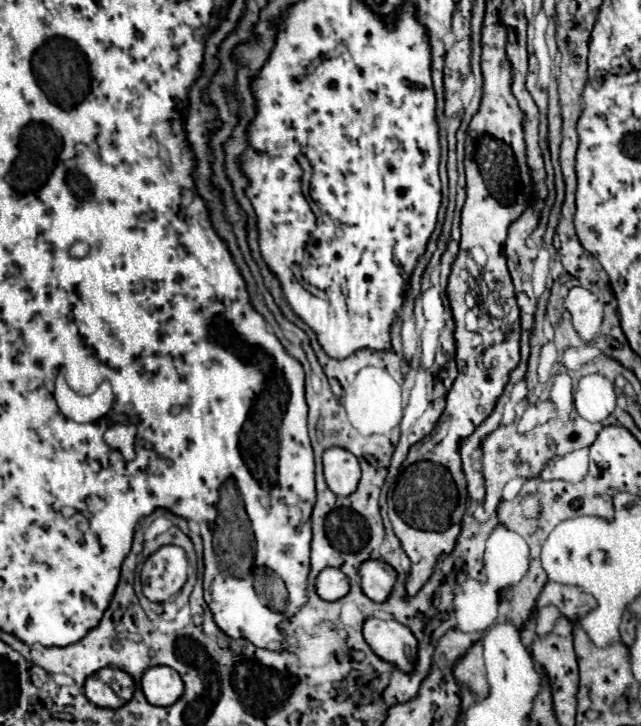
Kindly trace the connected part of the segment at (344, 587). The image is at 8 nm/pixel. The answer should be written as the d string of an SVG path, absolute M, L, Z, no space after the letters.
M324 569L316 579L316 593L324 601L336 601L344 597L350 589L348 577L340 569Z

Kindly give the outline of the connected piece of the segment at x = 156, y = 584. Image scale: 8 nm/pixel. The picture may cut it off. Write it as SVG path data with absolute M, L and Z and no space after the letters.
M164 545L156 553L152 553L152 557L148 557L142 567L142 591L150 601L168 601L182 589L186 575L186 553L176 545Z

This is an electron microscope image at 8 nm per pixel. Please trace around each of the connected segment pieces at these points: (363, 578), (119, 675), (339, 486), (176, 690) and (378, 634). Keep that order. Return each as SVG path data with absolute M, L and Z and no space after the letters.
M368 559L360 565L360 587L372 601L386 601L392 591L394 579L396 571L380 559Z
M116 667L100 669L94 675L90 675L84 683L86 699L98 707L118 709L120 705L132 699L132 693L134 693L132 677L128 677L128 673Z
M342 447L326 449L324 451L324 477L332 493L336 495L354 493L360 481L358 459Z
M170 667L146 669L140 679L140 685L148 703L158 707L172 705L180 699L180 693L184 693L184 683L180 681L180 675Z
M368 617L362 625L362 633L378 657L384 657L384 661L394 663L406 673L412 671L418 643L406 625L394 619L382 621L376 617Z

